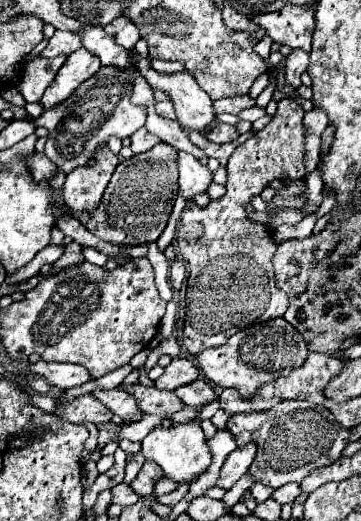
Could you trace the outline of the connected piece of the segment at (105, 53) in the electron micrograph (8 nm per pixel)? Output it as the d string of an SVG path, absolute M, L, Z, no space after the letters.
M99 25L97 27L87 27L83 31L83 47L89 53L97 55L103 65L117 65L117 67L127 67L129 69L127 49L117 45L113 37L105 35L103 27L99 27Z

